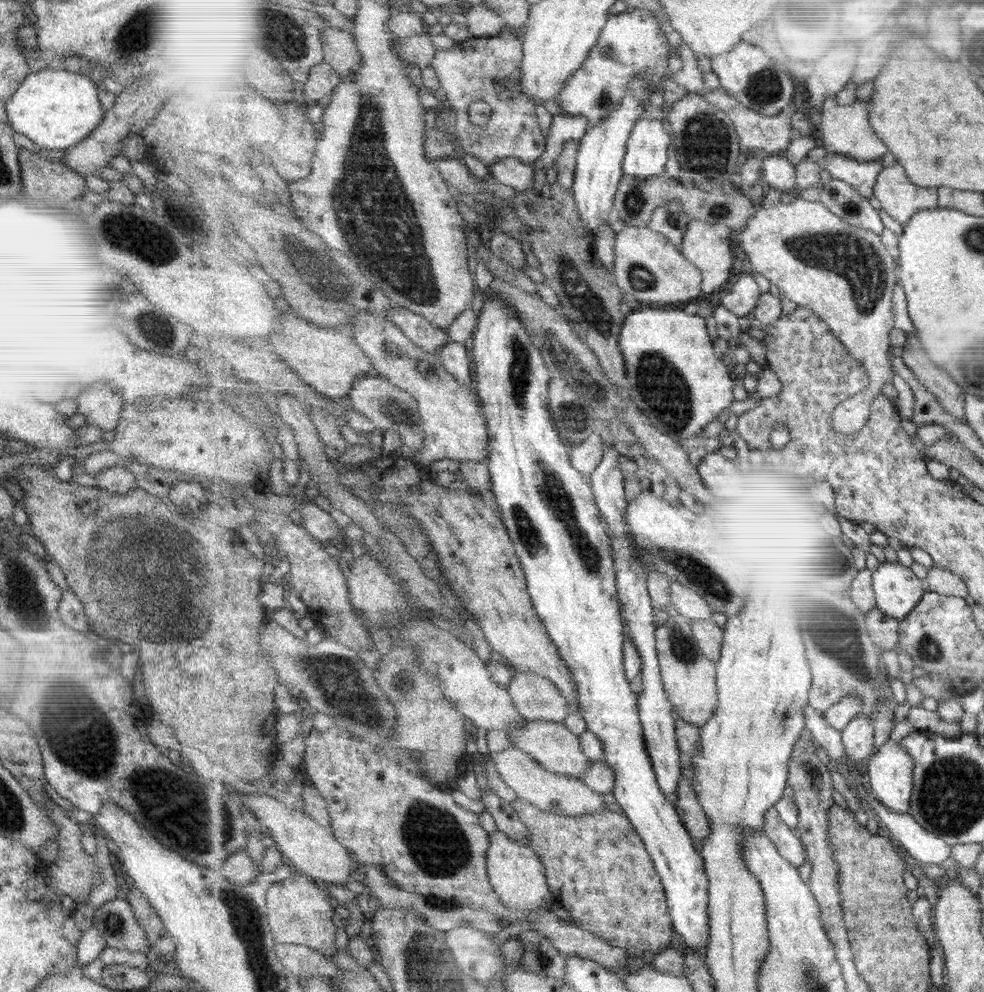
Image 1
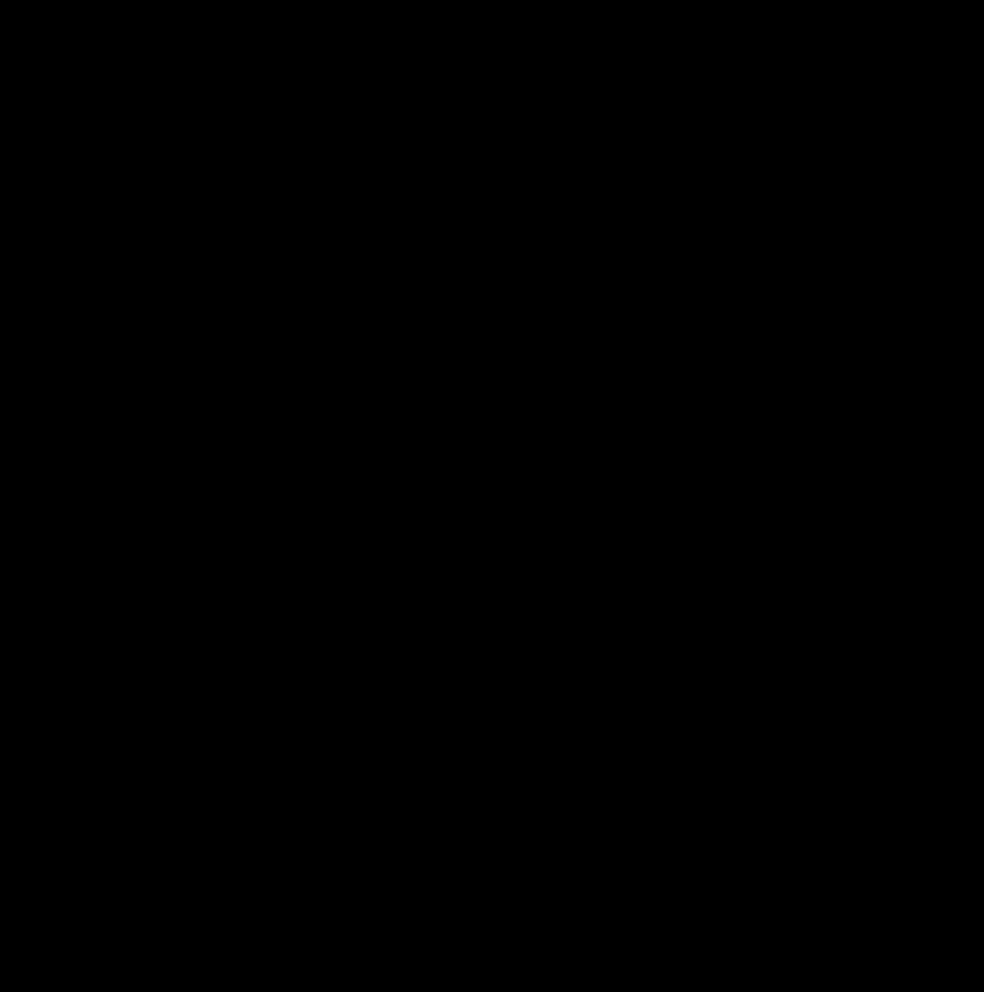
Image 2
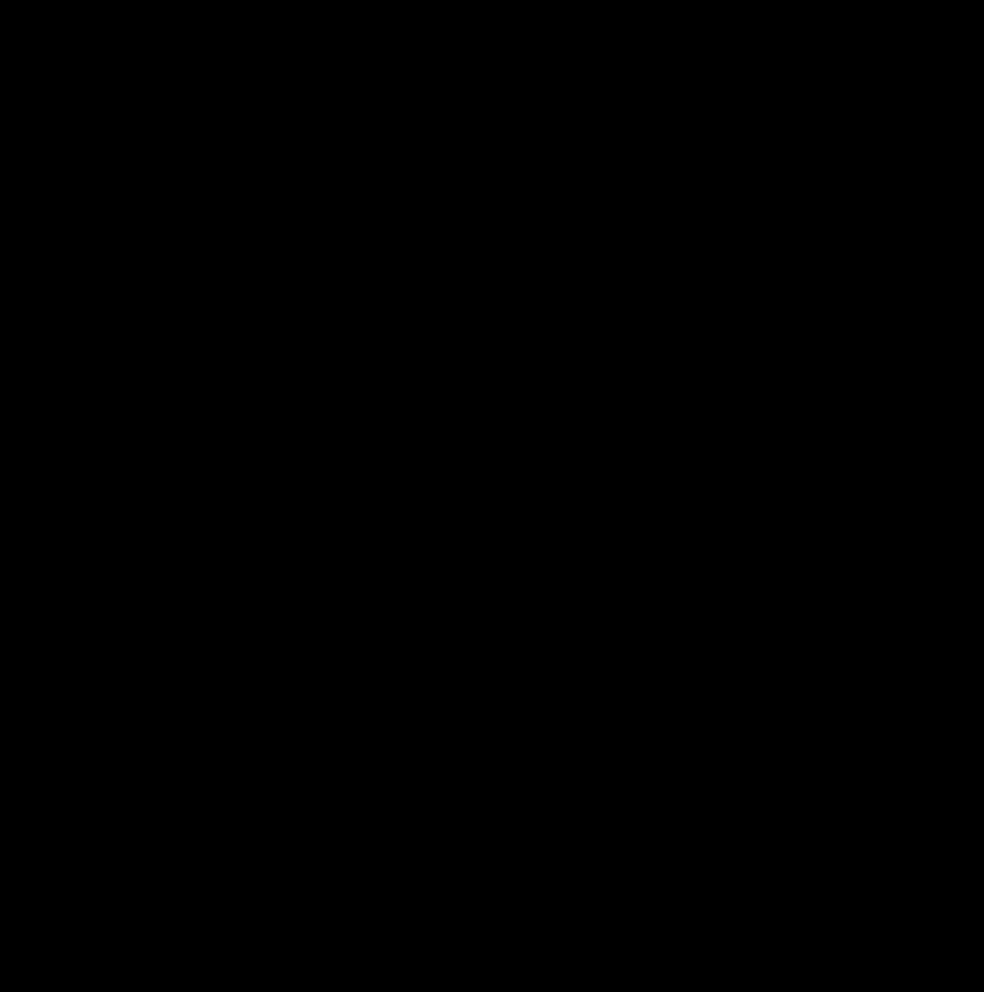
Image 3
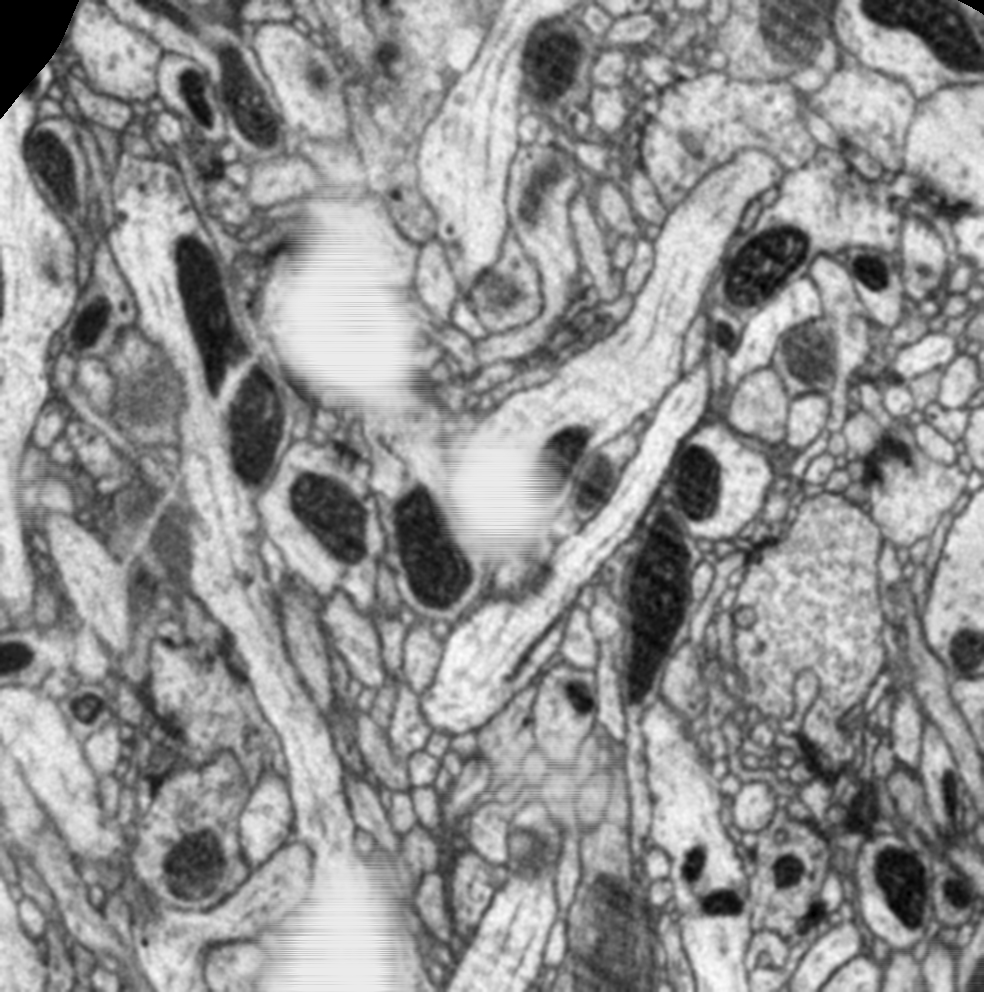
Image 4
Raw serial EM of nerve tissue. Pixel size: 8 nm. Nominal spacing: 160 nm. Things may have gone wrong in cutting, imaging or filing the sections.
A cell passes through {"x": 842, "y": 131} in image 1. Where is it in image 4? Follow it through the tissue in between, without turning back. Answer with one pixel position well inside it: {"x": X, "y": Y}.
{"x": 961, "y": 385}

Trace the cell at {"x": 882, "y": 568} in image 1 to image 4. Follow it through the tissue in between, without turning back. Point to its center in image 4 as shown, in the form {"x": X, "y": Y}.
{"x": 754, "y": 810}

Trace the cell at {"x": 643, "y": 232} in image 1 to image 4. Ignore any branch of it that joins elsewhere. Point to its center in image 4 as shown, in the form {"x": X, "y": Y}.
{"x": 760, "y": 408}

